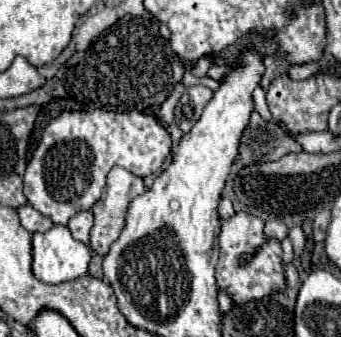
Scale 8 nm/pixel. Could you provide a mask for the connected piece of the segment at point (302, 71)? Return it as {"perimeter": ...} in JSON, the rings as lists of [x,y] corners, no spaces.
{"perimeter":[[[308,63],[308,65],[298,65],[298,67],[290,67],[288,69],[288,75],[292,79],[306,79],[310,75],[314,75],[318,71],[318,65],[316,63]]]}

